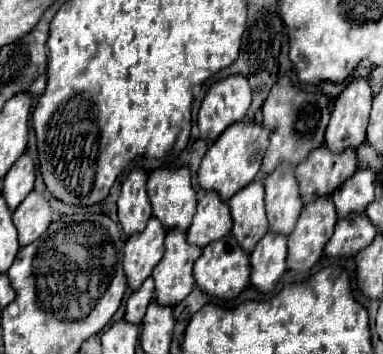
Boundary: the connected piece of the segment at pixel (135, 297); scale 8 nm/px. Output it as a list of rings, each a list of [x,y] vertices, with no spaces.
[[[148,278],[142,284],[142,288],[136,290],[130,296],[130,300],[126,304],[126,316],[124,316],[124,320],[132,322],[132,324],[142,324],[142,318],[146,314],[148,304],[152,302],[152,298],[154,298],[154,282],[152,282],[152,278]]]

